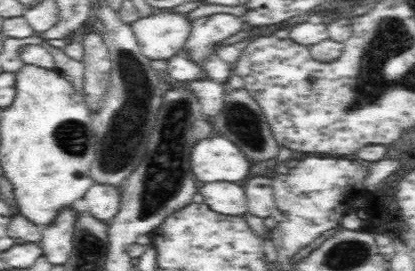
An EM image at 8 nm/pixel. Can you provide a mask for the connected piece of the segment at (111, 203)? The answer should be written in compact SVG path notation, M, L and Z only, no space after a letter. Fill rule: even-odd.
M112 186L89 187L81 197L85 202L84 214L88 214L90 218L107 227L119 210L120 193L119 188Z

